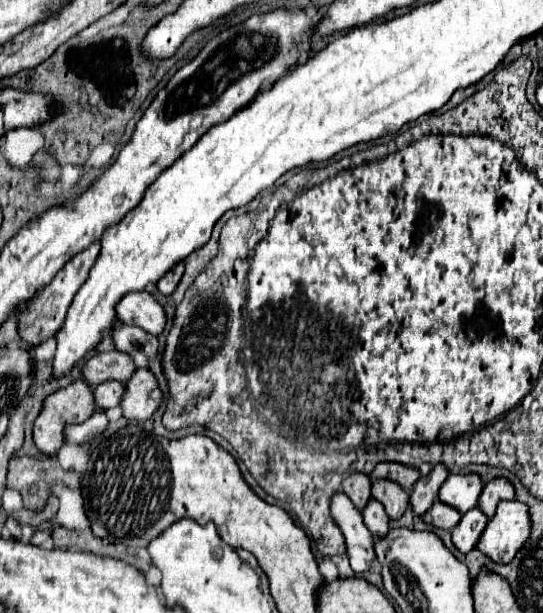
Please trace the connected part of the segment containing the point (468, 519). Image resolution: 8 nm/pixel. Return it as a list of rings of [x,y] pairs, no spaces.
[[[479,507],[463,513],[459,525],[451,533],[455,547],[461,553],[469,553],[477,545],[479,535],[483,533],[483,527],[487,525],[487,521],[489,521],[489,517],[483,515],[483,511],[479,511]]]

